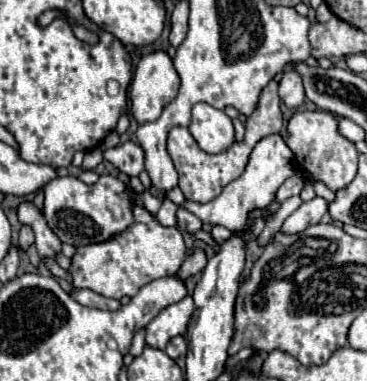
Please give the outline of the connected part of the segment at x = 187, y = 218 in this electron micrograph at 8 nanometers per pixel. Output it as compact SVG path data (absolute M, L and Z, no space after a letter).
M179 208L177 210L177 220L179 220L179 228L183 228L189 234L199 232L201 226L203 226L203 222L195 214L191 214L189 210L185 210L185 208Z

